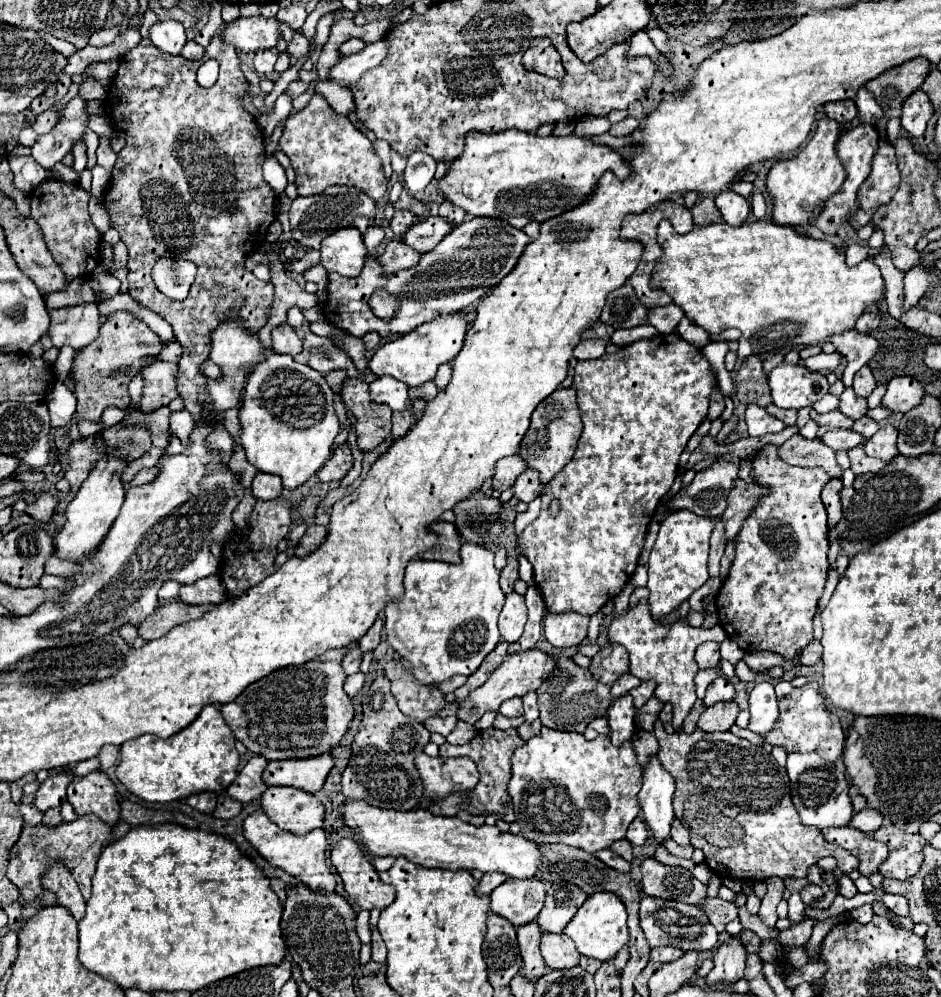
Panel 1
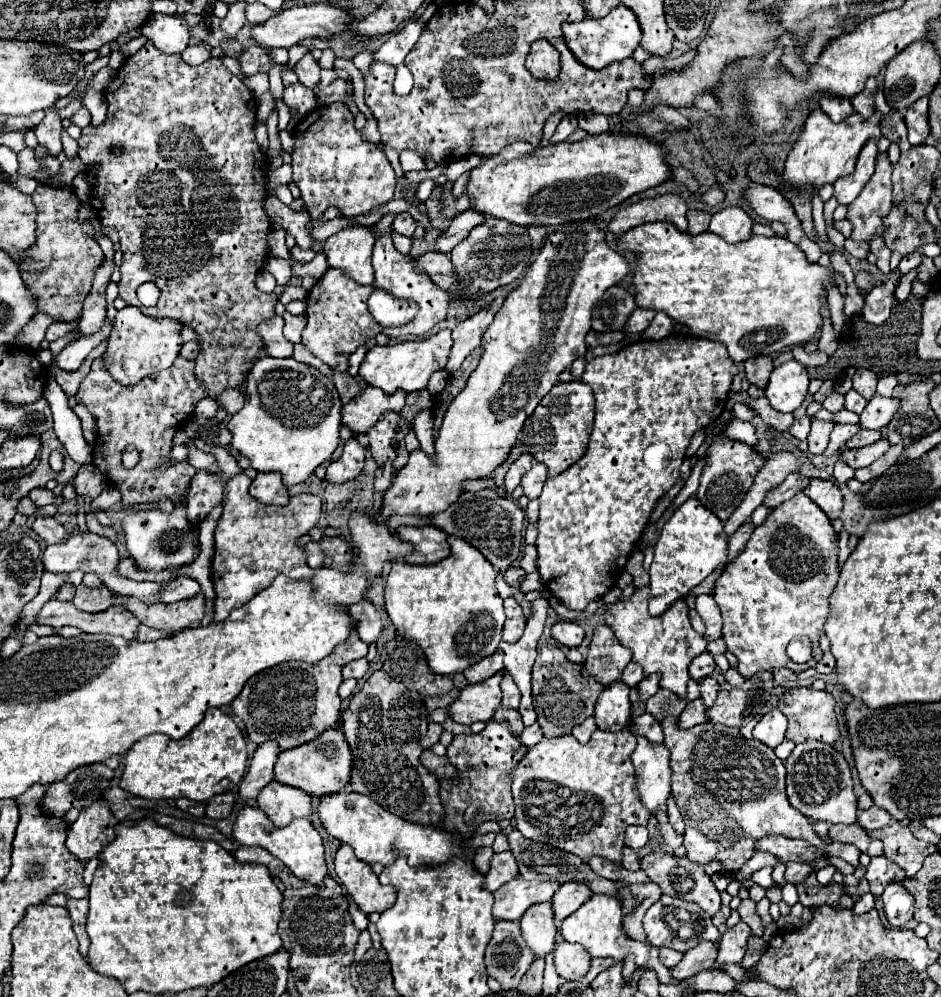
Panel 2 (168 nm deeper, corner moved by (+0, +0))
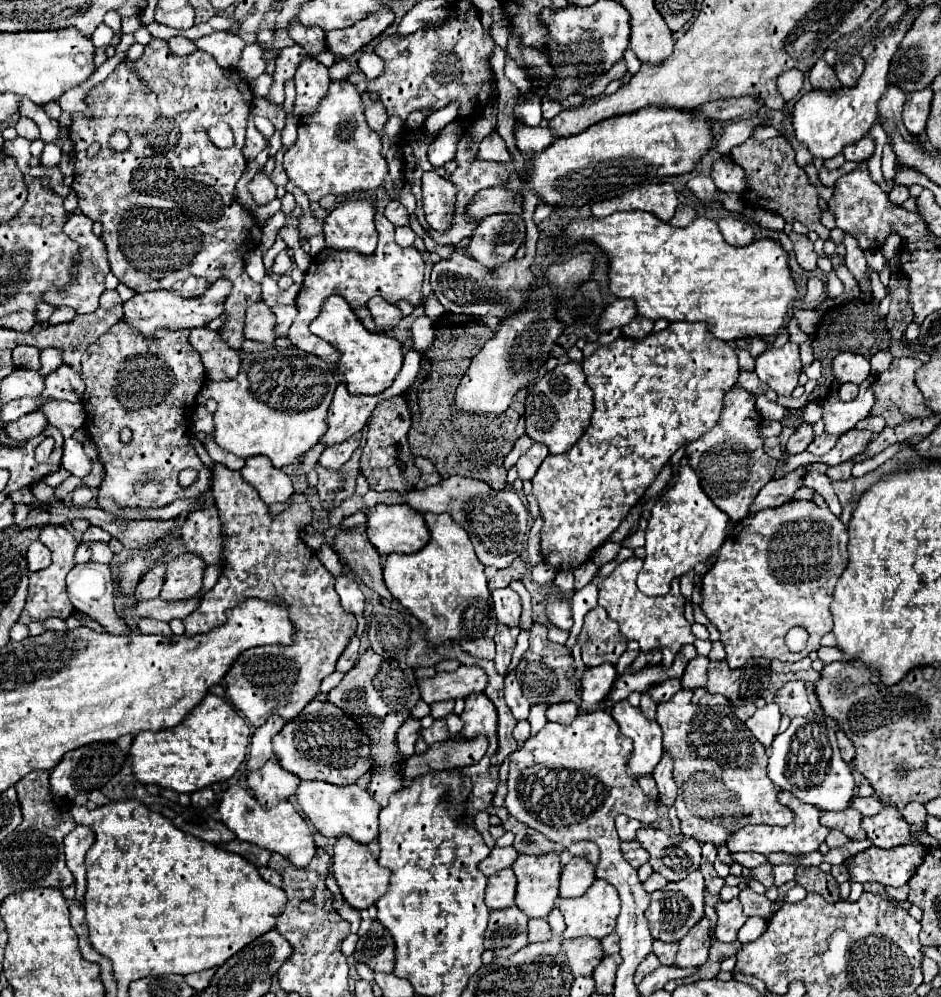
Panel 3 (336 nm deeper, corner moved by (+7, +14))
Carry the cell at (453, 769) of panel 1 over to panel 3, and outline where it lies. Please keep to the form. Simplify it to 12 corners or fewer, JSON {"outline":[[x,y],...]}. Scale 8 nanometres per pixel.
{"outline":[[435,720],[421,732],[429,746],[449,740],[445,720]]}

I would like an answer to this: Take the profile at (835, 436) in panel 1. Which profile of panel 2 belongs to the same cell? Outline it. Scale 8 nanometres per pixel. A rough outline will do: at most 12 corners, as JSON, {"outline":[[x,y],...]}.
{"outline":[[860,430],[846,448],[864,448],[882,438],[880,430]]}

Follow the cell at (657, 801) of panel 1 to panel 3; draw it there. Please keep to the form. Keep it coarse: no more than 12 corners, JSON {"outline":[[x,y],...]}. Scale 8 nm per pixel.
{"outline":[[627,700],[611,706],[633,740],[629,772],[651,774],[663,754],[661,728]]}

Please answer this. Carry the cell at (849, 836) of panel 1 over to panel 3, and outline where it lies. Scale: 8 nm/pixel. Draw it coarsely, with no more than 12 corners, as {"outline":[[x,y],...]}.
{"outline":[[853,808],[823,812],[821,824],[849,840],[865,840],[861,814]]}

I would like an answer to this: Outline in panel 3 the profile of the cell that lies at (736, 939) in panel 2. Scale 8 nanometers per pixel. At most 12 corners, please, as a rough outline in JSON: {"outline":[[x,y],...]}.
{"outline":[[739,898],[719,900],[715,938],[735,942],[745,924]]}

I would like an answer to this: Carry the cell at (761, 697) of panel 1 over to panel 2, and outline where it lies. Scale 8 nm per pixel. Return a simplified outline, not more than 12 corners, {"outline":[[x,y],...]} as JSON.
{"outline":[[778,708],[754,726],[754,738],[776,748],[784,740],[786,720]]}

